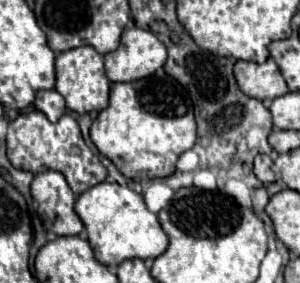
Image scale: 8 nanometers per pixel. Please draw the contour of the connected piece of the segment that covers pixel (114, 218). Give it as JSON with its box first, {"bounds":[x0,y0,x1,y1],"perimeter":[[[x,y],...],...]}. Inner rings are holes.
{"bounds":[75,182,169,266],"perimeter":[[[101,182],[75,200],[75,212],[85,224],[95,258],[105,266],[117,266],[129,258],[157,258],[167,250],[169,238],[163,232],[157,216],[147,210],[143,196],[129,186]]]}

